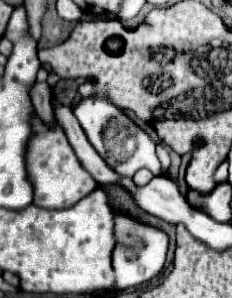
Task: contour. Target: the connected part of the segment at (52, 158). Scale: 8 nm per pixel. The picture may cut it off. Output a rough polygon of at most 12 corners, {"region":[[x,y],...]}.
{"region":[[34,114],[34,204],[74,206],[98,188],[60,126]]}

